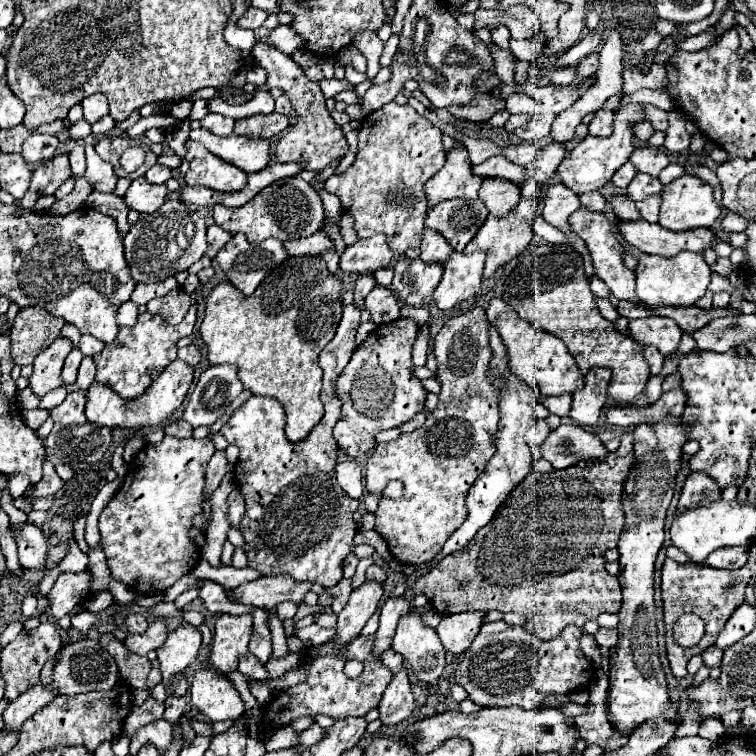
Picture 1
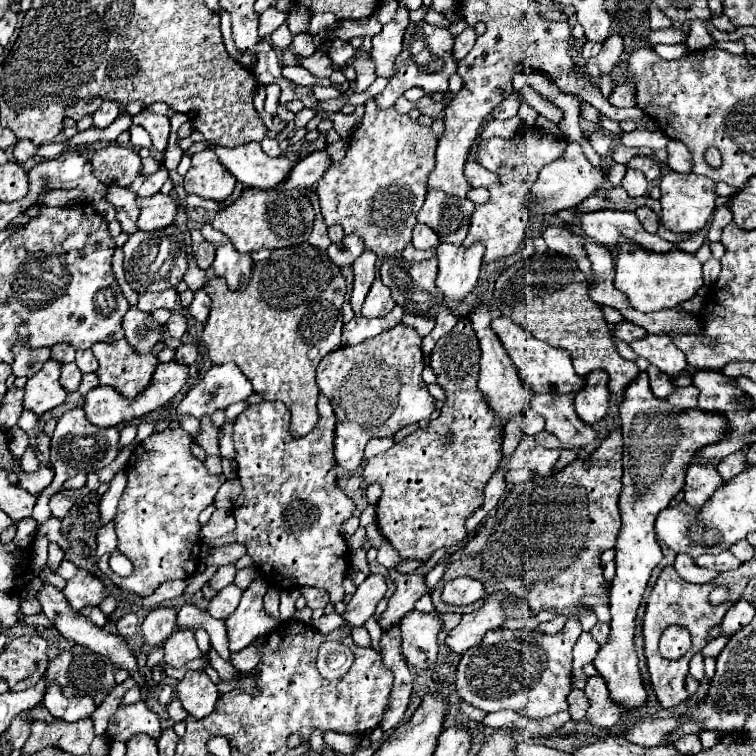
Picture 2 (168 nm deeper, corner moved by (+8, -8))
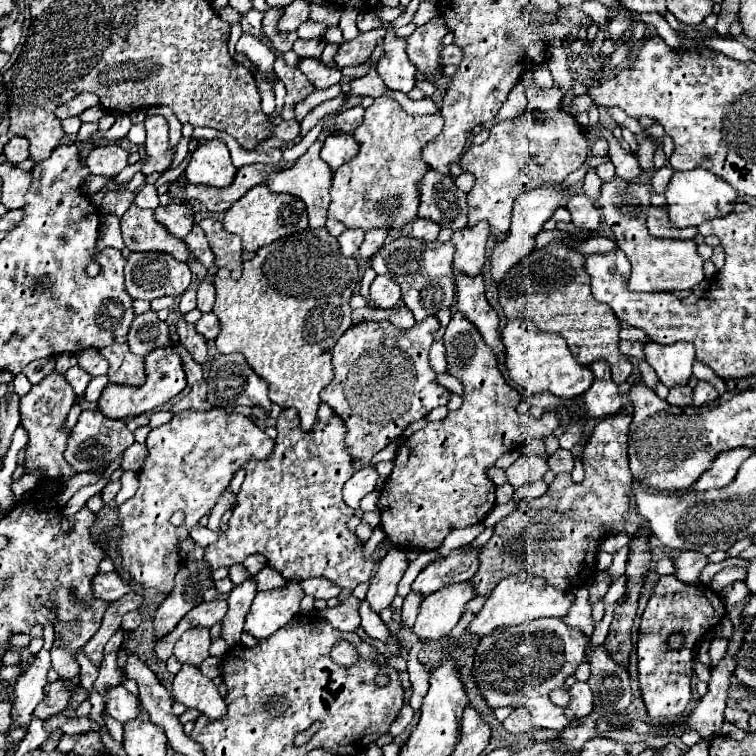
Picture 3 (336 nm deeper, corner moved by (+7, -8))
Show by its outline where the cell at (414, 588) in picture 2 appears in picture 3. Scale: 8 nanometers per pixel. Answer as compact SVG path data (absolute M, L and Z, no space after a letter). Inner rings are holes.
M457 548L449 556L437 558L435 562L431 562L427 568L419 572L419 576L411 586L411 592L419 596L429 596L445 588L447 584L467 582L477 572L477 566L479 566L477 554L479 554L477 548L471 548L471 550Z

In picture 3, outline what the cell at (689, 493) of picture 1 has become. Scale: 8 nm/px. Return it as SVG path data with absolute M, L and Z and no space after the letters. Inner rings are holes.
M735 448L735 450L727 450L721 452L709 466L709 470L705 470L699 480L693 484L693 490L697 492L705 492L709 488L723 488L727 484L733 482L733 476L737 474L737 468L743 464L743 460L747 460L755 450L753 448Z

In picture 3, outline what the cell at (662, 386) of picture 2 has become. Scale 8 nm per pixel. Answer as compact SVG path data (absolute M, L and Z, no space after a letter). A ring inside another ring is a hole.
M673 386L667 394L667 402L673 406L689 406L691 404L691 388L689 386Z

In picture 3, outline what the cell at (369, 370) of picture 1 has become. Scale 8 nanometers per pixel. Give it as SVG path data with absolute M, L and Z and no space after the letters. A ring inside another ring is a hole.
M437 316L415 322L409 330L401 330L387 320L361 322L337 340L331 358L335 376L321 392L321 400L345 422L345 446L353 460L369 464L373 454L395 440L411 422L447 404L449 392L435 382L435 372L427 360L437 330Z

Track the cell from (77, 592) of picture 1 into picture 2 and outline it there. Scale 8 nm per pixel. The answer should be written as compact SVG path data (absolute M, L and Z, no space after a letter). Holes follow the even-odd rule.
M78 570L78 574L72 580L68 580L64 596L74 610L82 610L86 606L98 606L108 596L108 590L96 574Z

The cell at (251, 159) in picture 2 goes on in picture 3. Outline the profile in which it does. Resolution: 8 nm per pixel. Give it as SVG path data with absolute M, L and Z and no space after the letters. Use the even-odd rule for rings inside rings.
M315 140L311 144L311 148L291 166L291 168L285 168L285 170L275 170L275 172L267 172L265 174L265 184L271 192L289 192L297 198L301 198L307 206L307 214L309 214L309 226L311 228L323 228L325 226L325 220L327 220L327 206L329 206L329 184L331 184L331 178L333 178L333 172L331 168L319 158L319 150L321 150L323 142L321 140Z

